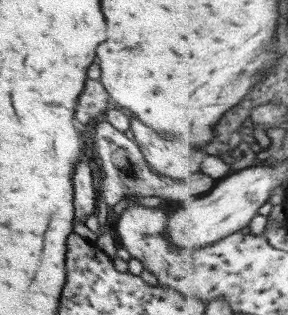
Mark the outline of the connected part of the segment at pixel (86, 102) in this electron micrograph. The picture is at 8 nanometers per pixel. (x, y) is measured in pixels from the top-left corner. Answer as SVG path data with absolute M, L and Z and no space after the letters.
M85 79L83 90L79 93L74 106L76 122L85 125L108 108L111 108L111 103L103 85L96 80Z

